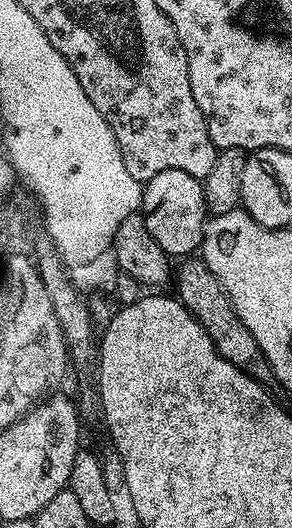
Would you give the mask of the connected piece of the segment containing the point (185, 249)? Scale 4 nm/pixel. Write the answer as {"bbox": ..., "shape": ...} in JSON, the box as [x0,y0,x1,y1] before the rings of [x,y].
{"bbox":[140,168,208,256],"shape":[[[180,168],[156,172],[156,176],[152,176],[143,185],[140,213],[148,232],[152,232],[156,244],[160,244],[160,248],[164,248],[166,254],[190,256],[201,247],[208,211],[203,183],[196,176],[180,172]]]}

